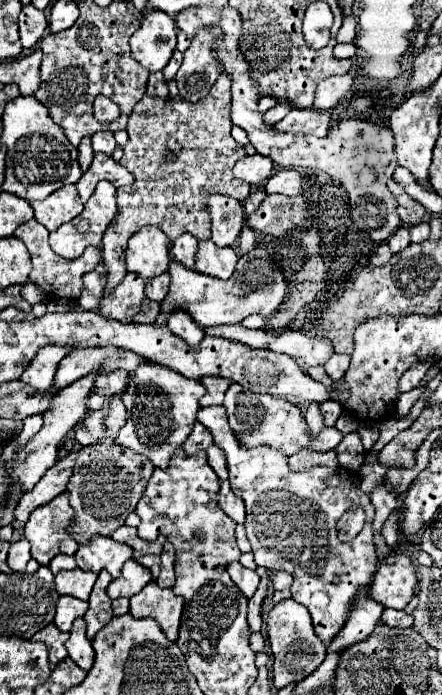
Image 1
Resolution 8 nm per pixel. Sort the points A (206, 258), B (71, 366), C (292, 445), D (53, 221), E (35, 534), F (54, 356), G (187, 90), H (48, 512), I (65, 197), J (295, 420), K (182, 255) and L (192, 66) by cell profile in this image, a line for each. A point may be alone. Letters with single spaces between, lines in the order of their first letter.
A
B
C J
D I
E H
F
G L
K

